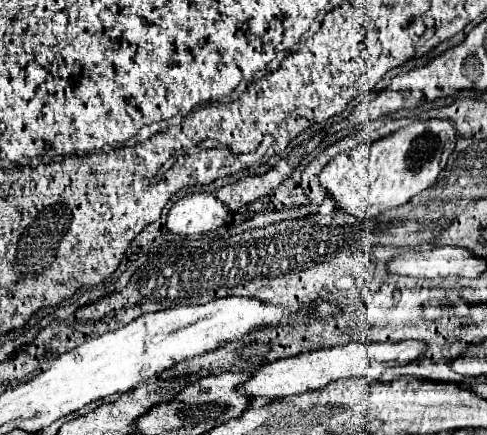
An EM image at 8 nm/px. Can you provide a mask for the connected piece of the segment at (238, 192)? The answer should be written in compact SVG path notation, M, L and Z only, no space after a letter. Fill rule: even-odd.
M280 159L278 165L266 175L244 177L234 185L222 187L220 191L216 191L216 199L220 199L220 203L224 203L230 213L234 213L244 205L270 195L284 179L288 179L290 173L292 173L292 165L288 163L288 159Z

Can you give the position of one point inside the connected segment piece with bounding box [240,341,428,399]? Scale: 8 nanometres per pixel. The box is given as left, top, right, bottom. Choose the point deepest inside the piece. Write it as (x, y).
(308, 371)

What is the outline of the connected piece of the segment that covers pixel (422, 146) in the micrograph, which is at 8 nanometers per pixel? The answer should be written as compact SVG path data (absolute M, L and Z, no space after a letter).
M448 119L416 121L414 125L408 125L372 145L358 145L336 155L320 171L320 187L324 187L328 197L336 201L338 211L370 221L392 207L412 201L412 197L416 197L420 191L432 187L438 173L446 167L454 145L456 135Z

